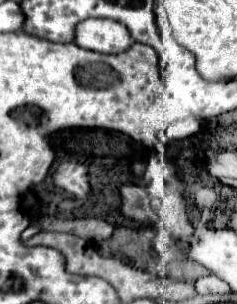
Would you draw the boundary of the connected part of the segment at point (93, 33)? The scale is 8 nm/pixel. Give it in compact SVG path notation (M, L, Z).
M87 19L79 23L75 43L97 53L123 53L133 45L127 27L111 19Z

